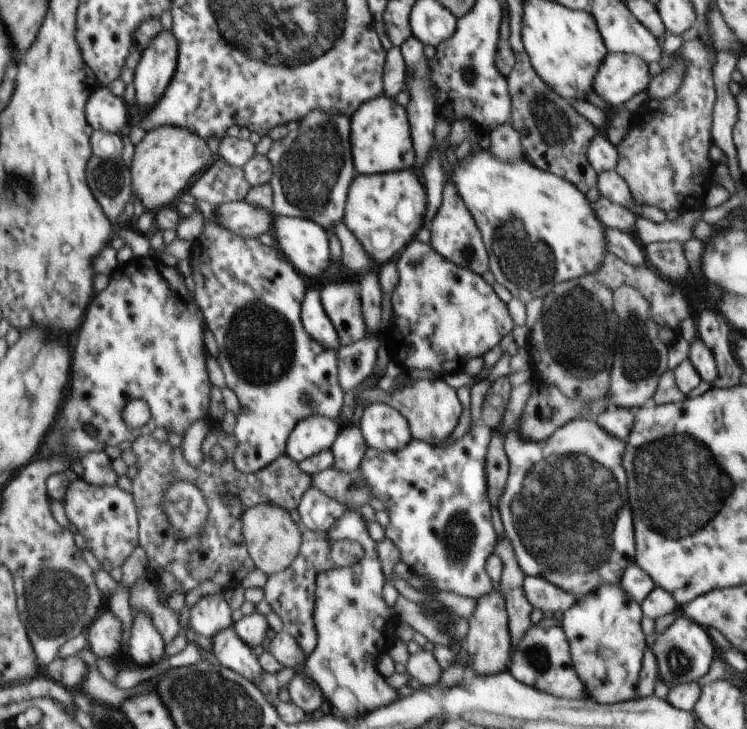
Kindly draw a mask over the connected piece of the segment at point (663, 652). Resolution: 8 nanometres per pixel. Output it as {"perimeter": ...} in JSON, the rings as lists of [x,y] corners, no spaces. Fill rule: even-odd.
{"perimeter":[[[678,612],[672,626],[666,628],[662,634],[658,634],[656,641],[650,644],[658,662],[658,679],[669,689],[678,684],[701,679],[716,657],[716,648],[712,641],[704,627],[688,619],[682,612]]]}

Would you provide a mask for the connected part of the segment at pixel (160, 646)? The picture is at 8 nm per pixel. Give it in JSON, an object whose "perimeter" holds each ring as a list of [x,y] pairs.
{"perimeter":[[[134,610],[132,616],[133,623],[128,642],[130,660],[136,662],[135,667],[150,667],[166,657],[165,644],[148,612]]]}

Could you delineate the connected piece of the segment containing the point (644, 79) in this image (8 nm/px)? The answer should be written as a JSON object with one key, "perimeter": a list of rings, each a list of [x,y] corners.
{"perimeter":[[[609,52],[594,76],[594,93],[603,98],[610,107],[624,106],[636,94],[645,92],[649,88],[650,74],[648,65],[640,56],[634,54],[620,54]]]}

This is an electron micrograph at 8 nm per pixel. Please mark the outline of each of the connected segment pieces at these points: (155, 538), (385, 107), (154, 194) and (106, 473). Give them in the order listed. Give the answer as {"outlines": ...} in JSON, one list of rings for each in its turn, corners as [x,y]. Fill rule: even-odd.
{"outlines":[[[[223,429],[209,430],[201,449],[203,463],[194,468],[184,459],[181,447],[173,447],[168,440],[156,440],[152,433],[138,436],[132,441],[132,450],[137,457],[135,466],[138,469],[136,478],[132,479],[132,495],[139,519],[138,544],[148,554],[149,566],[160,578],[157,593],[159,602],[164,606],[167,606],[167,598],[173,592],[186,595],[206,580],[212,580],[226,589],[241,585],[248,574],[256,571],[241,532],[240,518],[244,510],[263,503],[277,505],[288,512],[297,510],[304,492],[311,487],[311,476],[305,474],[298,463],[286,454],[282,454],[259,472],[242,474],[236,470],[230,457],[216,468],[210,460],[210,450],[214,446],[220,446],[226,450],[226,454],[230,454],[234,451],[234,435],[227,434]],[[178,478],[196,484],[198,490],[202,490],[205,495],[208,508],[201,534],[188,540],[174,536],[160,504],[168,484]]],[[[386,96],[362,104],[351,117],[351,152],[354,170],[358,175],[414,170],[416,152],[405,108]]],[[[158,126],[146,131],[146,136],[135,146],[131,165],[131,190],[142,201],[146,210],[154,212],[173,206],[192,178],[215,160],[206,141],[198,134],[178,126]]],[[[91,451],[82,456],[82,479],[94,486],[117,486],[118,476],[112,467],[113,460],[105,451]]]]}

